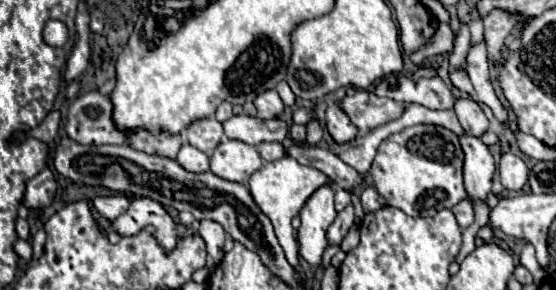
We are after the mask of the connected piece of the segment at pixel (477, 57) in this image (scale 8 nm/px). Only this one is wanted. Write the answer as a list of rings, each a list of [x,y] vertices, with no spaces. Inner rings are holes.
[[[484,42],[468,50],[466,64],[468,64],[468,76],[470,76],[470,80],[474,84],[474,90],[476,90],[476,100],[488,104],[492,108],[494,116],[502,124],[508,124],[508,110],[504,108],[504,104],[494,94],[494,86],[492,86],[492,80],[490,80],[490,64],[488,64],[488,58],[486,58]]]

